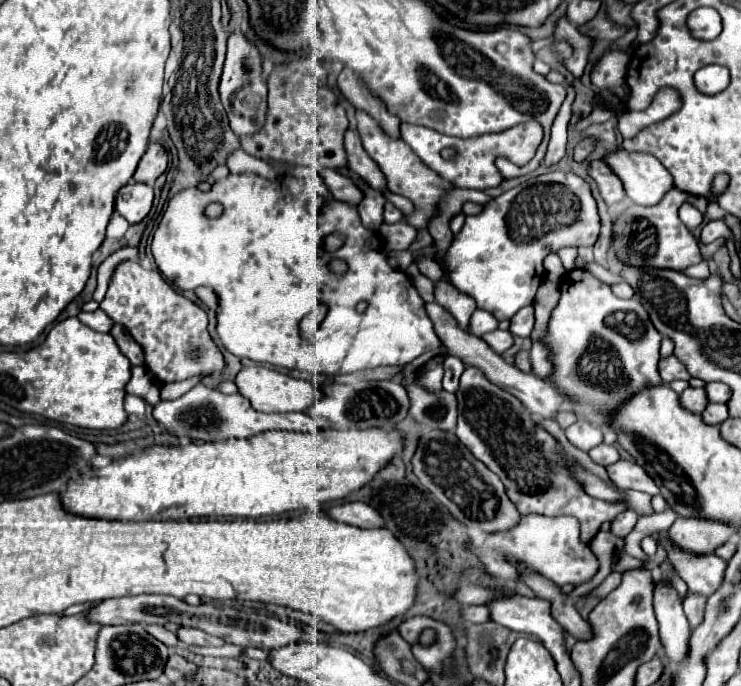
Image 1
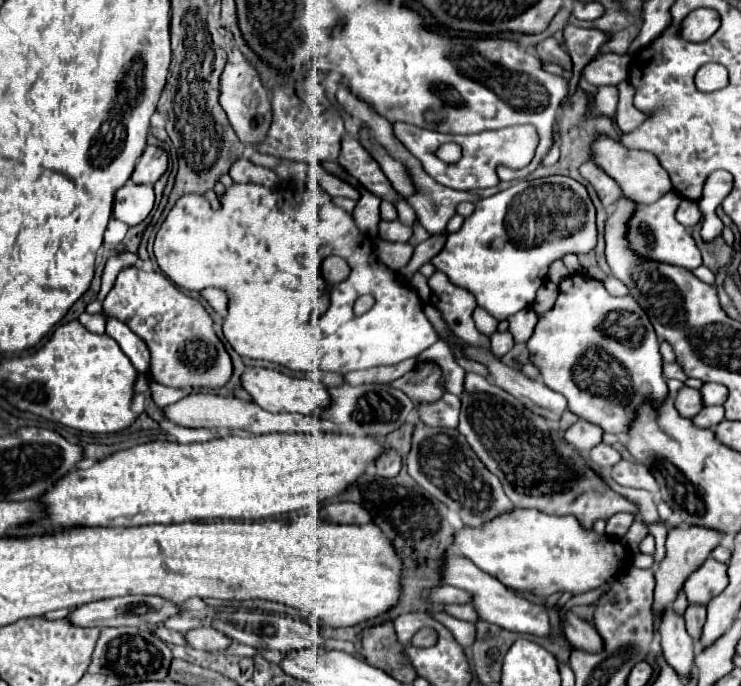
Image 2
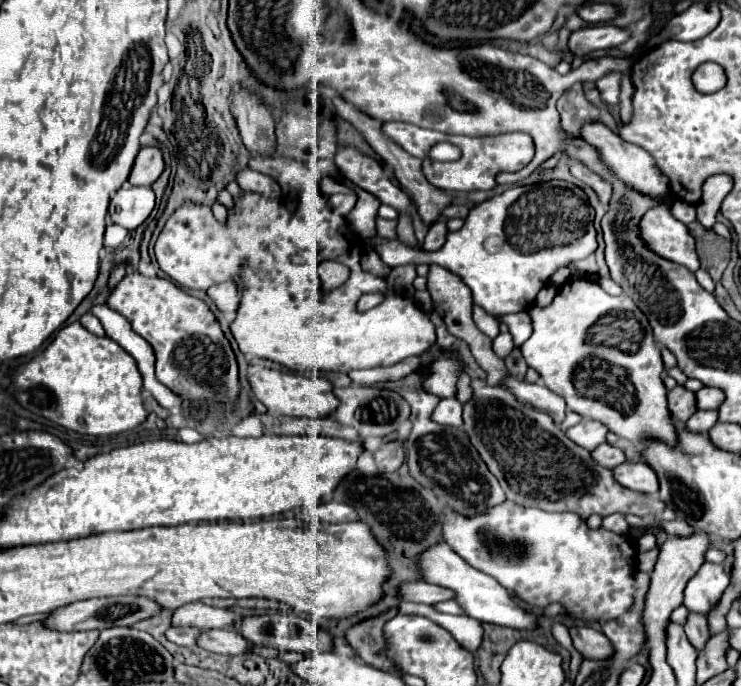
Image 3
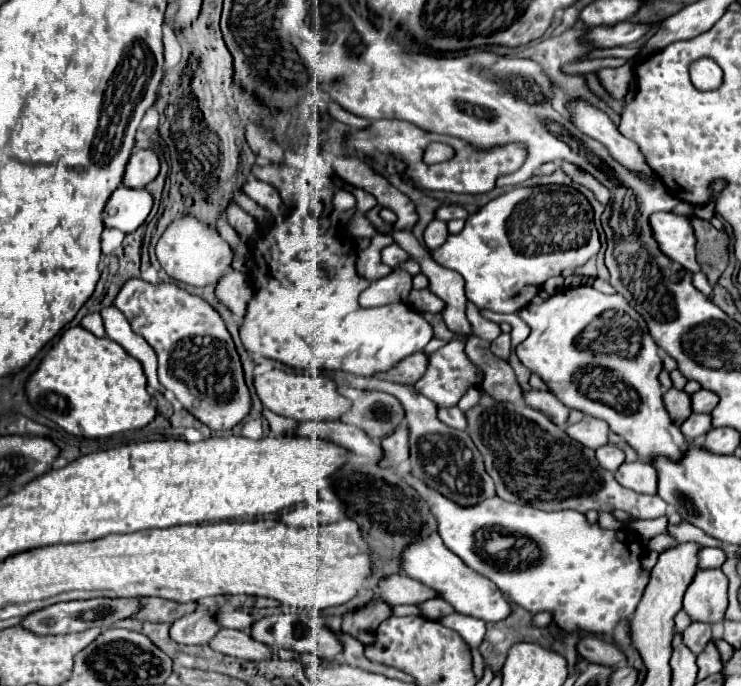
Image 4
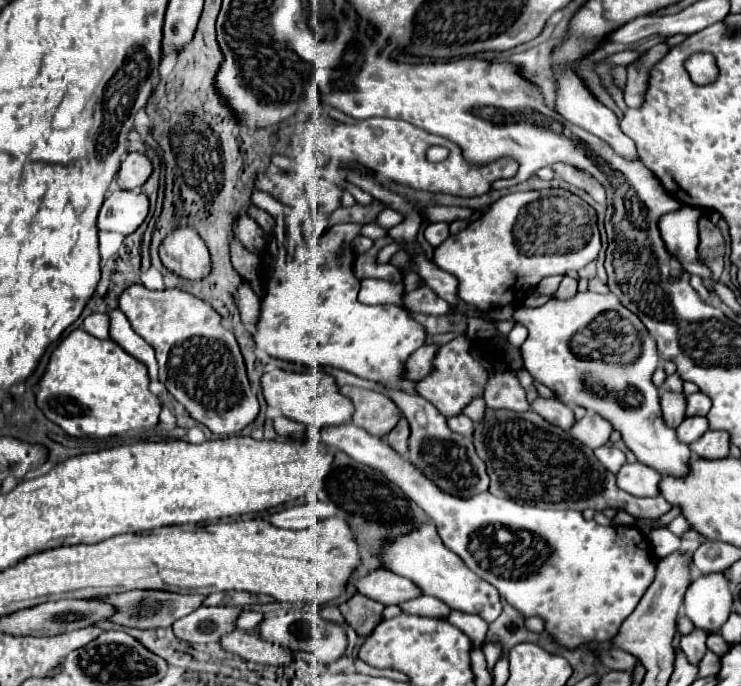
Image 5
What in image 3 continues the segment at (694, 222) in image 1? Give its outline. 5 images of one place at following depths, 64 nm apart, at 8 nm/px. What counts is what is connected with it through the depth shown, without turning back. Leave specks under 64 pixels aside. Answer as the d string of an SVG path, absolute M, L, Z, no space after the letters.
M683 200L675 201L671 207L671 213L680 222L684 222L684 224L690 224L690 222L696 220L696 206Z

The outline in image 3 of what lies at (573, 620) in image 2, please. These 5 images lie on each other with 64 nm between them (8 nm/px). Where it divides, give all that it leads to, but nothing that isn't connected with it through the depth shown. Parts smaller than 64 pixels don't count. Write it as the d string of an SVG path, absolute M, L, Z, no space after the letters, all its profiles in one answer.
M572 628L570 636L574 640L574 648L588 660L608 660L616 652L608 638L594 628Z

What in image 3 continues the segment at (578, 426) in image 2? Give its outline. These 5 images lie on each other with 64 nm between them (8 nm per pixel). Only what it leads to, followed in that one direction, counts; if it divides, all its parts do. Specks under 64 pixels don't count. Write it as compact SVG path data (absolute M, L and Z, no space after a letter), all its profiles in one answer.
M584 418L580 424L566 430L566 436L586 450L594 450L596 446L604 444L606 434L608 434L608 428L604 424L588 420L588 418Z

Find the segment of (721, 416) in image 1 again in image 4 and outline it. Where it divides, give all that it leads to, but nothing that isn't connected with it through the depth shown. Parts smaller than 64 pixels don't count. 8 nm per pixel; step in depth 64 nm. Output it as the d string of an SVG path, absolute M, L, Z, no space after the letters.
M690 414L690 418L680 426L680 430L688 442L694 442L700 440L700 436L704 436L712 428L710 422L710 414Z

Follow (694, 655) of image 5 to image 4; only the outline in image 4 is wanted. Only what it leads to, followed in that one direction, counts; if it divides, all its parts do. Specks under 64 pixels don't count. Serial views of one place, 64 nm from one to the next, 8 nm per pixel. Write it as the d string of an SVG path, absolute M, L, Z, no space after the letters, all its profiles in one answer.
M692 622L692 626L684 630L682 640L688 646L688 650L692 650L692 654L698 656L706 648L706 644L712 640L712 630L708 624Z

